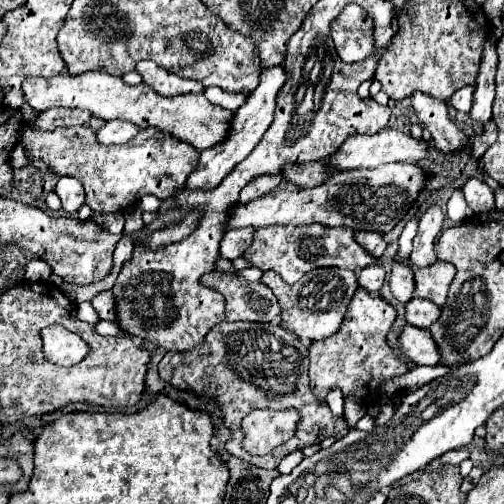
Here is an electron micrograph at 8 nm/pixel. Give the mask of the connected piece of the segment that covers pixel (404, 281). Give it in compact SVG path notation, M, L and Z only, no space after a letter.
M393 263L391 265L391 277L389 277L389 285L391 291L395 295L395 299L399 303L409 303L413 299L413 291L415 291L415 277L409 265L401 265L401 263Z

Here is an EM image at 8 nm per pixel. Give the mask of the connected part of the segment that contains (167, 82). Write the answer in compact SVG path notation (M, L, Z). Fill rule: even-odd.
M143 61L137 63L139 65L139 73L143 77L143 81L153 87L155 91L159 91L161 95L181 95L181 93L203 93L203 85L193 81L193 79L185 79L179 77L175 73L169 73L167 69L159 67L155 61Z

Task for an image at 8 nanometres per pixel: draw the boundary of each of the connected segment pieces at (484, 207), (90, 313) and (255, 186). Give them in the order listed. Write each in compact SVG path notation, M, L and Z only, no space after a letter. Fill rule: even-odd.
M469 179L463 185L463 195L467 205L475 211L475 213L489 213L495 211L495 197L493 191L489 189L487 183L479 181L479 179Z
M81 303L81 305L77 305L77 315L79 315L81 321L87 321L89 325L95 325L95 323L101 321L91 303Z
M261 175L259 179L253 179L247 187L243 187L241 197L239 197L239 203L247 205L249 201L259 199L259 197L263 197L263 195L267 195L267 193L275 191L279 183L281 183L279 175Z

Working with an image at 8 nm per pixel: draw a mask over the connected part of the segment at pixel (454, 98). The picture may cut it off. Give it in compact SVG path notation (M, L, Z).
M467 85L467 87L461 87L459 91L455 91L449 99L449 105L461 113L469 113L471 109L471 103L473 103L473 91L475 91L475 85Z

